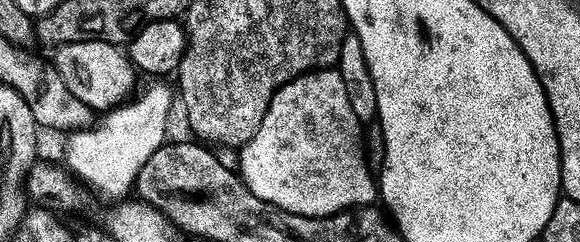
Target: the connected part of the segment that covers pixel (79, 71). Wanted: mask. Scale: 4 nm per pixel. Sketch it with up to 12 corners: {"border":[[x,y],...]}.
{"border":[[59,45],[54,63],[88,108],[133,95],[138,72],[123,47]]}

